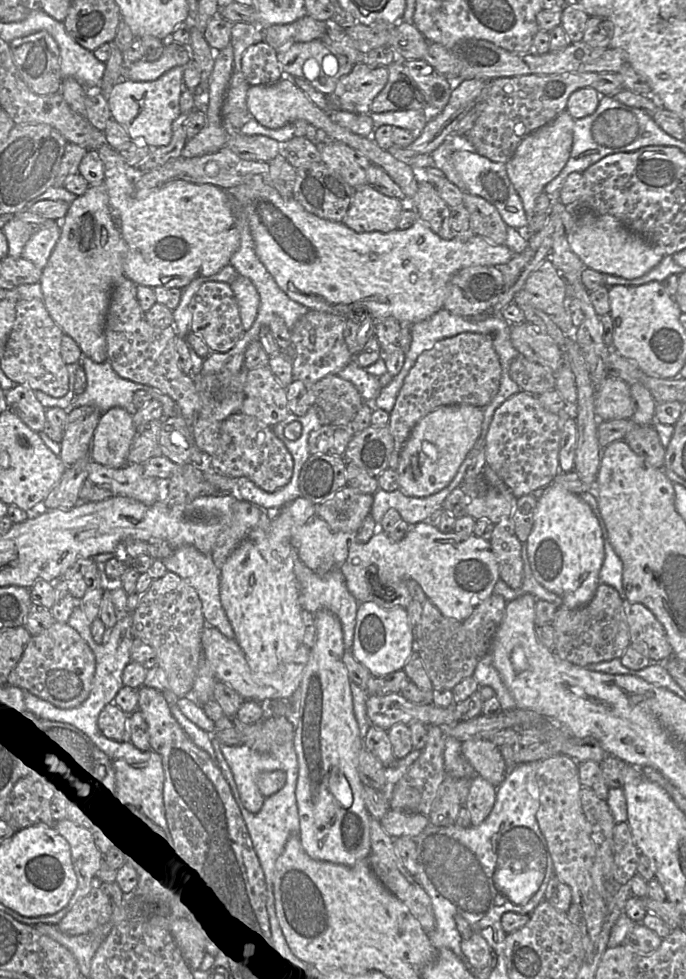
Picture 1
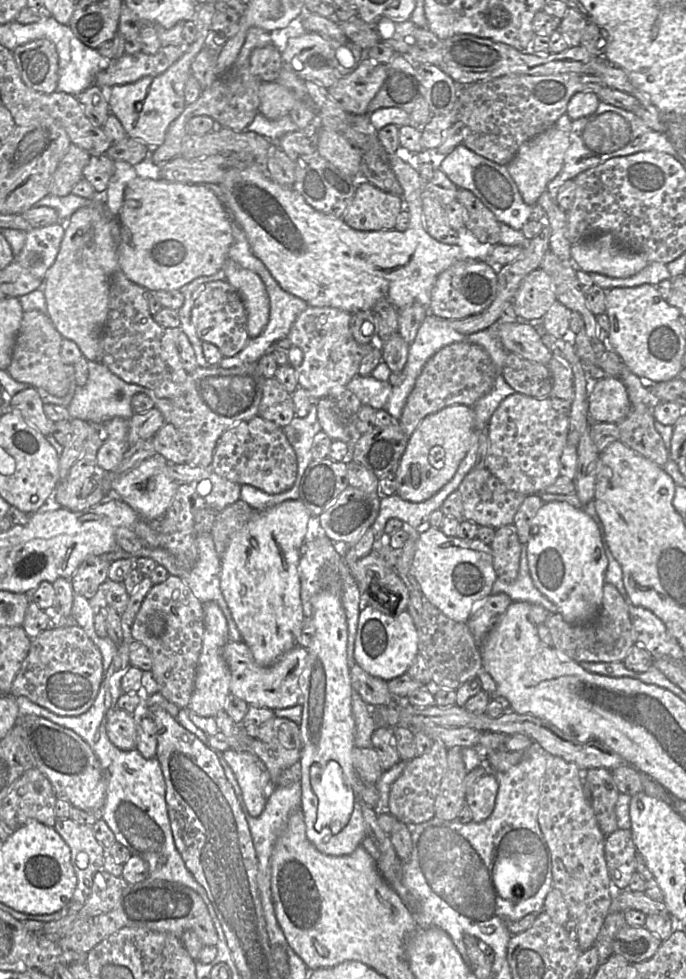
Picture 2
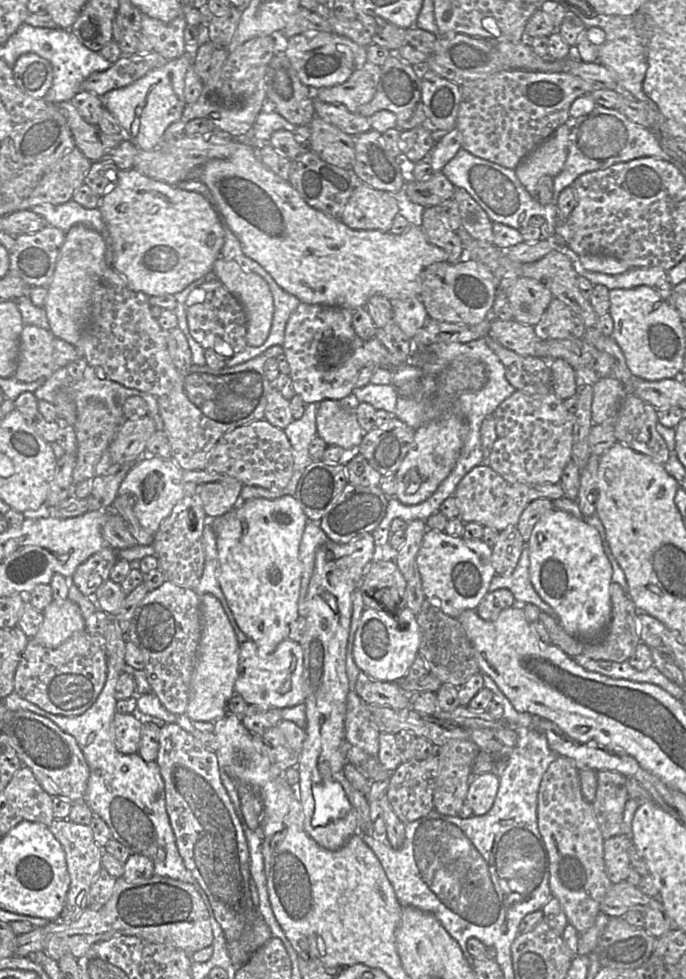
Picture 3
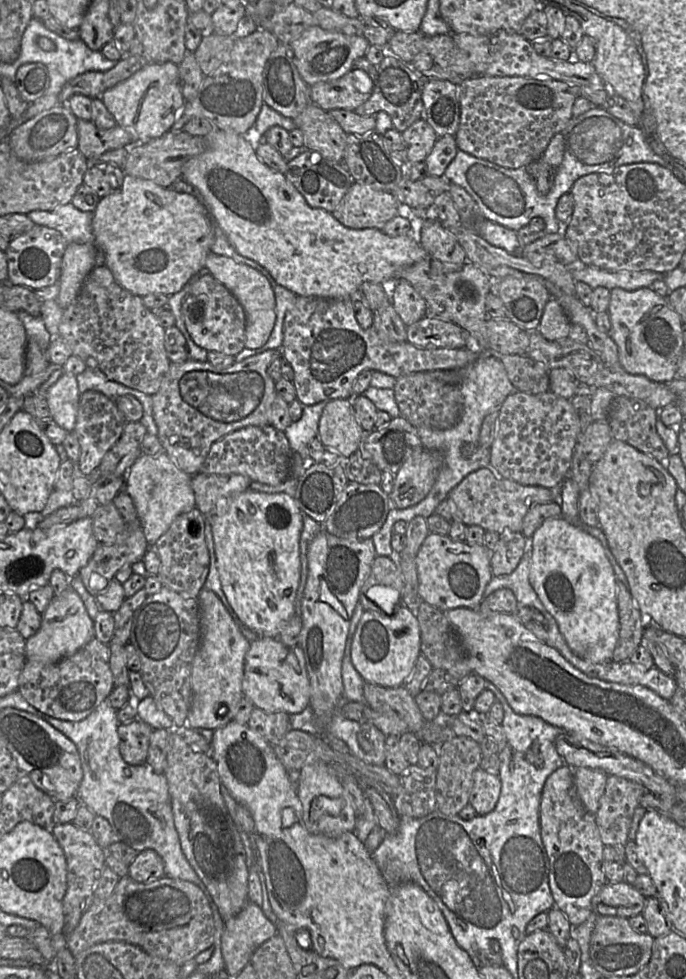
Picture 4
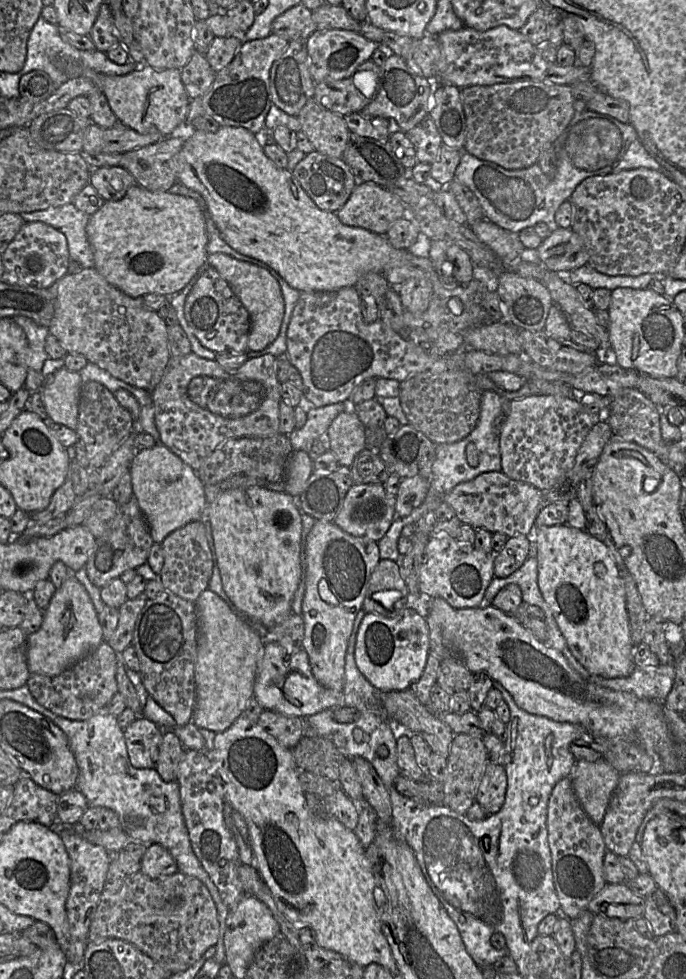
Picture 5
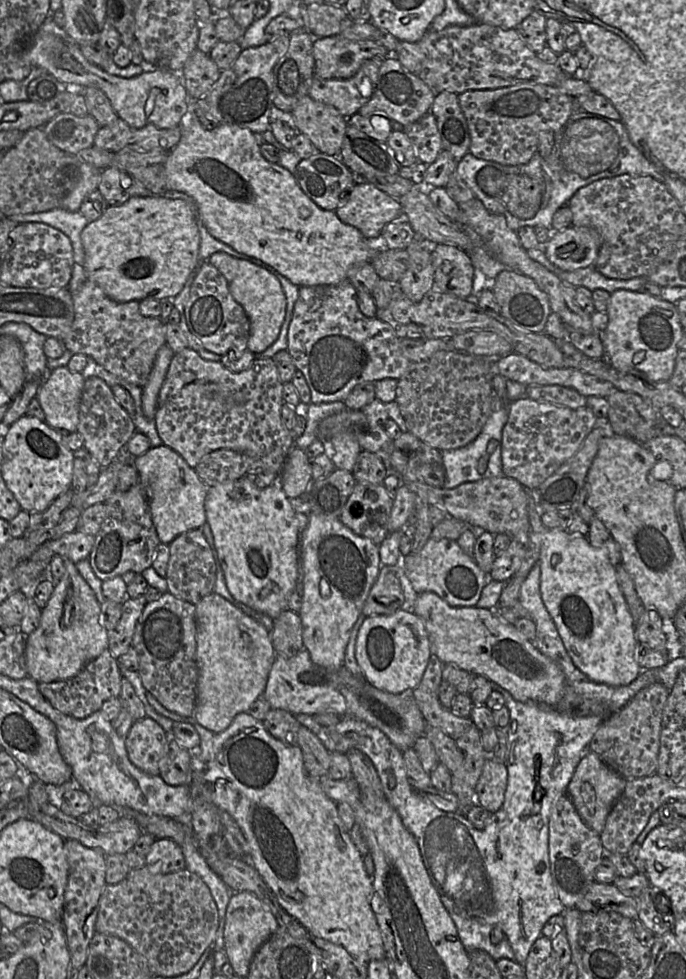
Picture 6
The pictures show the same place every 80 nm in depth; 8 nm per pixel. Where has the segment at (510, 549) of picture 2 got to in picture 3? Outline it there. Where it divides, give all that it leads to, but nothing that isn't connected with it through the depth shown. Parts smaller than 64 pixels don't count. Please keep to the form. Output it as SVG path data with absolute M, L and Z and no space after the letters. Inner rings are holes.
M508 526L498 534L492 547L491 563L497 575L512 574L520 559L524 541L517 526Z

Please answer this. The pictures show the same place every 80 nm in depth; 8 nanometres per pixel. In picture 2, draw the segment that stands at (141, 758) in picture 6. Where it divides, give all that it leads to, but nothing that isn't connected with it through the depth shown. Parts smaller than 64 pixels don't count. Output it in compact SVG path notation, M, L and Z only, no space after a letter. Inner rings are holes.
M115 708L109 714L106 732L109 740L119 749L128 751L136 746L138 714Z

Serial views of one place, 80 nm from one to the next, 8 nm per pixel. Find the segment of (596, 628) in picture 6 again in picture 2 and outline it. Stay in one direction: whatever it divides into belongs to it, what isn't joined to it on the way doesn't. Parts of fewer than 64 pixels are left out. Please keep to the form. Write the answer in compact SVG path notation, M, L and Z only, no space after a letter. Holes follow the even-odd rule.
M546 501L532 521L526 544L531 578L538 590L558 607L570 624L595 620L603 599L608 559L594 519L564 501Z

